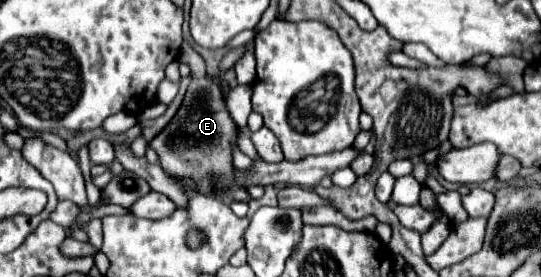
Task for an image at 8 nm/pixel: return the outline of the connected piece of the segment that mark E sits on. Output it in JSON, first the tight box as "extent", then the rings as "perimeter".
{"extent":[149,40,239,180],"perimeter":[[[183,40],[181,44],[179,62],[191,68],[191,84],[171,124],[161,134],[157,134],[149,144],[157,150],[159,164],[169,176],[203,178],[205,174],[213,174],[215,180],[225,180],[227,176],[231,176],[233,170],[231,142],[235,140],[239,128],[229,116],[219,84],[205,74],[205,60],[187,44],[187,40]]]}

